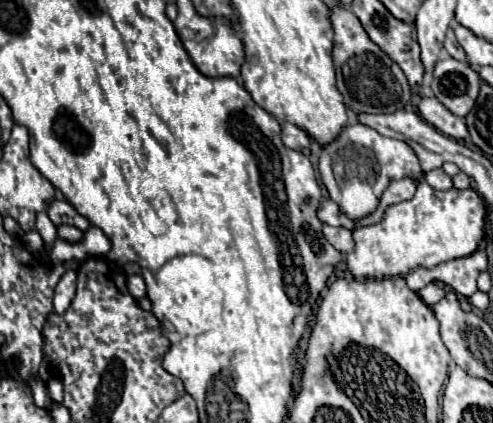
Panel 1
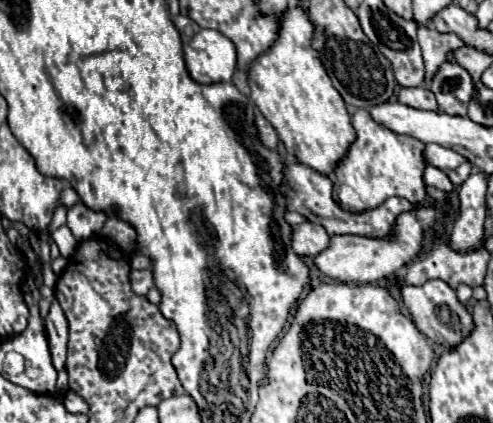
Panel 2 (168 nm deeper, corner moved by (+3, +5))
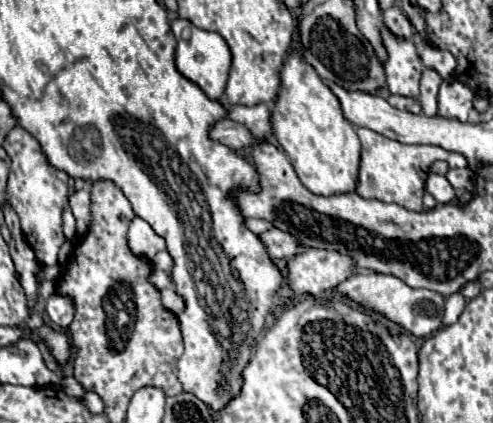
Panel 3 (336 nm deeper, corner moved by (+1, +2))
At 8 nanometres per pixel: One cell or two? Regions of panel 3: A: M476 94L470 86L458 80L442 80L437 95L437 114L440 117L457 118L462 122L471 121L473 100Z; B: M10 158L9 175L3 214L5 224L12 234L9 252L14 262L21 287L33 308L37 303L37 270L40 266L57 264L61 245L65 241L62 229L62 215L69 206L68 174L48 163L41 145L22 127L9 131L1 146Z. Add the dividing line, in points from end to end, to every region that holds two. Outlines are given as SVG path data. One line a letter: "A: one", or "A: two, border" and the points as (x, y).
A: one
B: two, border (5, 204), (16, 213), (23, 237), (40, 265)

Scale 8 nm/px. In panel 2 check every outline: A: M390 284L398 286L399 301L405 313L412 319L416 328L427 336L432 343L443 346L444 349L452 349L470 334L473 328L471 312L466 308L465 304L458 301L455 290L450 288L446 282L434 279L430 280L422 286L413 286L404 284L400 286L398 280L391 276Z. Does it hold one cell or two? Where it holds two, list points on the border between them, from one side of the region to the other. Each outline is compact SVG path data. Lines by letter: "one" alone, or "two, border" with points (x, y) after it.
A: one

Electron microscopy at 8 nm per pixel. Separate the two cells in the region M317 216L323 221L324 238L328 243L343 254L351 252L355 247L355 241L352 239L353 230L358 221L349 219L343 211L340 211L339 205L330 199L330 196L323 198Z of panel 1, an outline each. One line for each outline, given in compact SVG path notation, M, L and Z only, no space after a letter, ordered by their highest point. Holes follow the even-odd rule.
M330 196L323 198L321 209L317 211L317 216L323 221L323 224L342 226L351 230L354 230L358 223L357 220L349 219L343 211L340 211L339 205L330 199Z
M324 224L323 233L328 243L331 243L336 250L343 254L351 252L352 248L355 247L355 241L352 239L353 230L351 229Z

